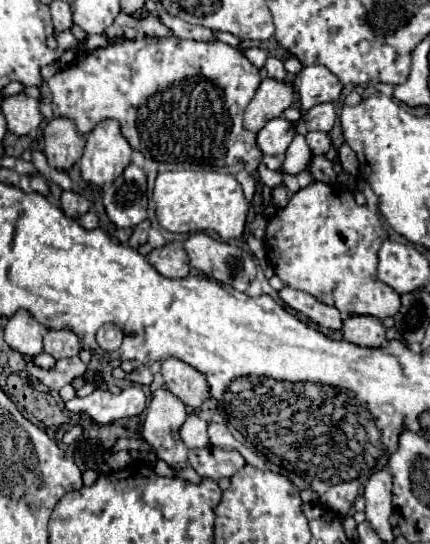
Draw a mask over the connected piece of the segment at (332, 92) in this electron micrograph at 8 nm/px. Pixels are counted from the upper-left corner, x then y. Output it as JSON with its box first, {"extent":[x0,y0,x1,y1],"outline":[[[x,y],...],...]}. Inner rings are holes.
{"extent":[295,66,343,134],"outline":[[[307,66],[299,74],[299,100],[301,100],[301,120],[295,122],[297,132],[305,134],[303,114],[321,102],[335,102],[343,90],[339,78],[325,66]]]}

